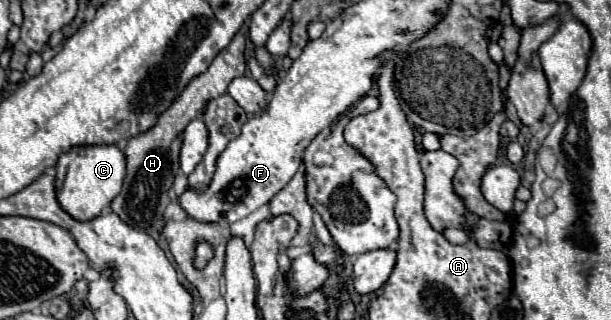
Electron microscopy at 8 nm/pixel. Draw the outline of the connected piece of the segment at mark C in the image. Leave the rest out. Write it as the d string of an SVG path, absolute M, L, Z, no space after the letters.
M86 146L72 148L62 154L56 164L56 198L62 210L78 222L88 222L90 218L98 218L102 210L106 210L114 196L122 190L122 182L126 176L126 156L118 150L118 146Z

